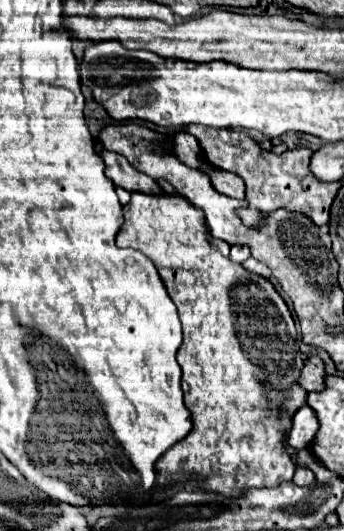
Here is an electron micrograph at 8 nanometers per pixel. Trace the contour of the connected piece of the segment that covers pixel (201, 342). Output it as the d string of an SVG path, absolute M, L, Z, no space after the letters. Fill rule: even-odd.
M135 192L131 194L131 202L123 206L123 214L125 222L117 232L117 246L135 248L155 264L173 304L177 306L183 326L179 366L183 370L185 406L191 412L193 428L187 438L179 440L157 460L155 486L171 488L173 474L179 472L185 474L185 478L195 478L201 490L223 494L227 498L239 498L249 488L269 488L291 480L295 466L291 456L285 452L287 424L291 424L291 416L303 404L307 404L307 390L297 384L303 358L299 358L299 342L287 304L267 278L251 274L241 264L229 260L229 244L211 236L203 212L191 206L187 200L179 196L145 196ZM245 290L249 290L249 300L243 298L239 302L239 292ZM259 336L281 340L281 358L251 358L247 348L255 348L255 340L259 340Z

